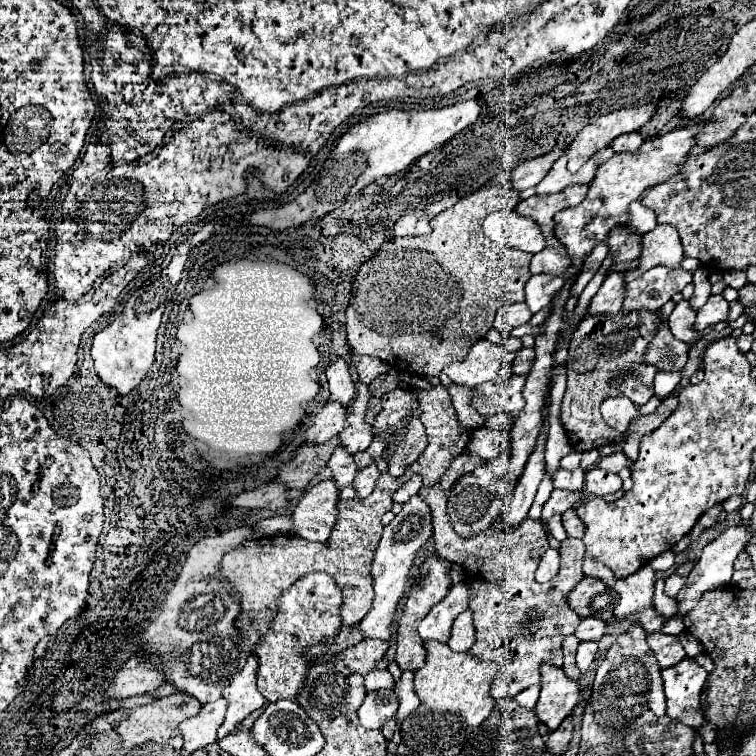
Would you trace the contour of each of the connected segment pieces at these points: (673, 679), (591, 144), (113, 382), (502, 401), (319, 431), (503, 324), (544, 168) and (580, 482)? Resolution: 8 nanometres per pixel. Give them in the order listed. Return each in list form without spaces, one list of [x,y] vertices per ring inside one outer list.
[[[689,657],[661,671],[667,695],[667,715],[671,719],[693,729],[701,727],[703,711],[699,697],[707,681],[707,675],[709,673]]]
[[[653,103],[643,105],[643,107],[631,107],[631,109],[619,109],[613,113],[607,113],[599,117],[597,121],[589,123],[567,147],[567,169],[575,173],[593,153],[599,149],[611,145],[611,141],[623,133],[633,133],[639,131],[653,115],[657,107]]]
[[[151,283],[151,295],[143,295],[137,297],[137,291],[131,293],[129,301],[125,303],[123,313],[111,323],[107,325],[103,331],[99,331],[93,337],[93,347],[91,347],[91,357],[95,361],[95,371],[99,375],[99,379],[105,385],[111,385],[113,389],[119,391],[119,395],[127,395],[131,393],[147,375],[149,367],[155,361],[155,337],[157,337],[157,329],[163,317],[163,299],[167,297],[167,301],[175,301],[175,291],[177,291],[179,283]]]
[[[521,375],[497,377],[497,381],[491,381],[473,389],[475,391],[473,407],[485,417],[497,415],[501,411],[511,411],[517,415],[525,405],[525,399],[521,393],[523,387],[525,387],[525,377]]]
[[[329,401],[323,405],[323,409],[315,415],[315,421],[311,425],[311,429],[305,433],[305,441],[307,443],[323,443],[329,441],[331,437],[339,435],[345,427],[347,427],[347,407],[337,403],[337,401]]]
[[[509,303],[509,305],[503,305],[497,309],[493,327],[507,339],[515,327],[529,323],[531,317],[533,317],[533,313],[529,311],[529,307],[525,303]]]
[[[555,147],[551,151],[547,151],[545,155],[541,157],[535,157],[535,159],[527,159],[525,163],[521,163],[517,169],[511,171],[511,181],[513,181],[513,187],[523,191],[523,189],[529,189],[529,187],[535,187],[539,181],[543,181],[543,177],[549,173],[551,165],[561,157],[565,149],[561,147]]]
[[[577,467],[575,471],[567,471],[567,469],[557,469],[553,473],[553,485],[559,489],[571,489],[571,491],[579,491],[585,485],[585,471],[581,467]]]

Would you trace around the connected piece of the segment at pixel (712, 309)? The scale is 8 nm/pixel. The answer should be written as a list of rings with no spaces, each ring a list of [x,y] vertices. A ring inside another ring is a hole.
[[[711,295],[707,305],[703,305],[703,309],[699,309],[697,313],[695,329],[705,331],[707,327],[719,321],[727,321],[727,313],[729,313],[729,303],[723,299],[723,295]]]

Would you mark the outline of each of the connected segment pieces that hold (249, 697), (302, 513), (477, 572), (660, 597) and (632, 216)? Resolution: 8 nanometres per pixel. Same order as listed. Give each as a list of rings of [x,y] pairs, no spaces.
[[[251,655],[247,665],[233,677],[233,681],[225,687],[223,697],[229,701],[227,703],[227,717],[221,725],[219,739],[229,735],[239,721],[249,717],[255,709],[263,707],[265,699],[257,691],[257,669],[259,669],[259,659],[257,655]]]
[[[333,479],[321,481],[307,489],[291,515],[293,533],[307,541],[325,543],[331,533],[329,525],[335,525],[337,521],[337,501],[339,487]]]
[[[433,525],[433,541],[435,541],[435,551],[439,553],[441,559],[449,563],[457,563],[463,567],[463,581],[467,583],[469,579],[469,589],[471,589],[471,601],[469,607],[475,617],[475,629],[477,629],[477,639],[475,645],[471,647],[471,653],[479,659],[493,661],[497,663],[499,671],[495,673],[491,695],[495,699],[505,699],[505,697],[515,697],[523,689],[537,685],[541,681],[539,667],[543,663],[561,667],[563,665],[563,655],[561,655],[561,641],[575,631],[575,627],[581,623],[581,617],[571,611],[567,603],[567,595],[575,589],[575,585],[583,579],[581,563],[585,555],[585,545],[581,539],[565,539],[561,543],[561,569],[555,579],[549,583],[537,583],[535,581],[535,571],[539,565],[539,559],[547,551],[547,537],[543,531],[543,525],[491,525],[489,529],[473,535],[473,537],[459,537],[453,529],[453,525]]]
[[[659,579],[656,581],[653,600],[657,611],[666,617],[670,617],[676,613],[678,605],[675,599],[664,594],[664,583],[665,579]]]
[[[635,201],[631,205],[631,211],[629,211],[629,227],[631,231],[635,233],[647,233],[651,229],[655,229],[655,215],[651,215],[639,201]]]

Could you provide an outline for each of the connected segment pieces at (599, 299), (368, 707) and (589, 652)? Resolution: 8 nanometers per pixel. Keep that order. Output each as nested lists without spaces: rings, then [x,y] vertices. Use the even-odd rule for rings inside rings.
[[[609,273],[597,295],[591,299],[589,315],[603,315],[603,313],[617,313],[625,299],[625,275],[623,273]]]
[[[379,689],[375,693],[367,693],[363,705],[357,715],[365,729],[381,729],[385,721],[393,719],[399,707],[399,699],[393,689]]]
[[[581,642],[577,649],[577,667],[581,669],[581,673],[585,673],[589,669],[589,665],[595,659],[595,653],[598,651],[598,642]]]

